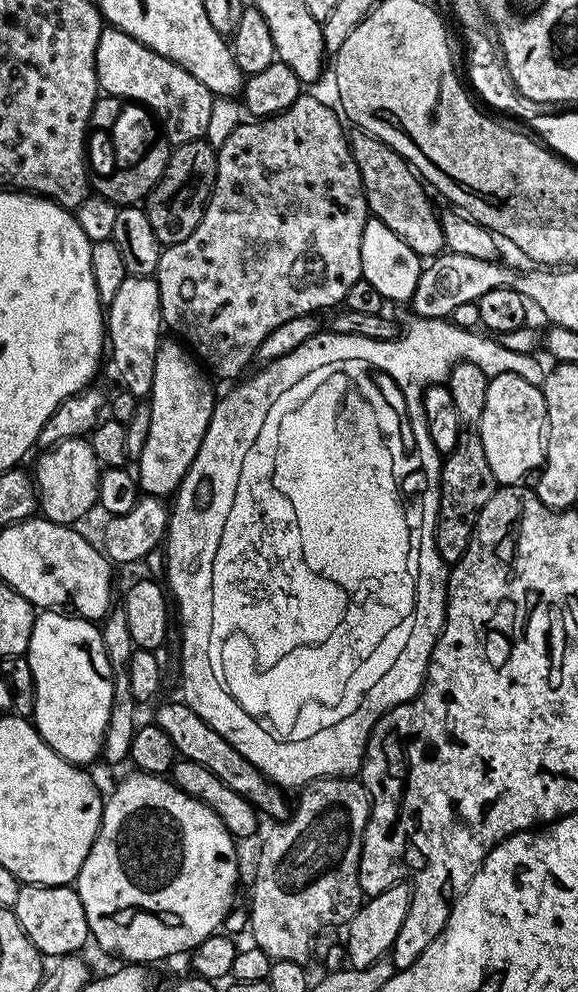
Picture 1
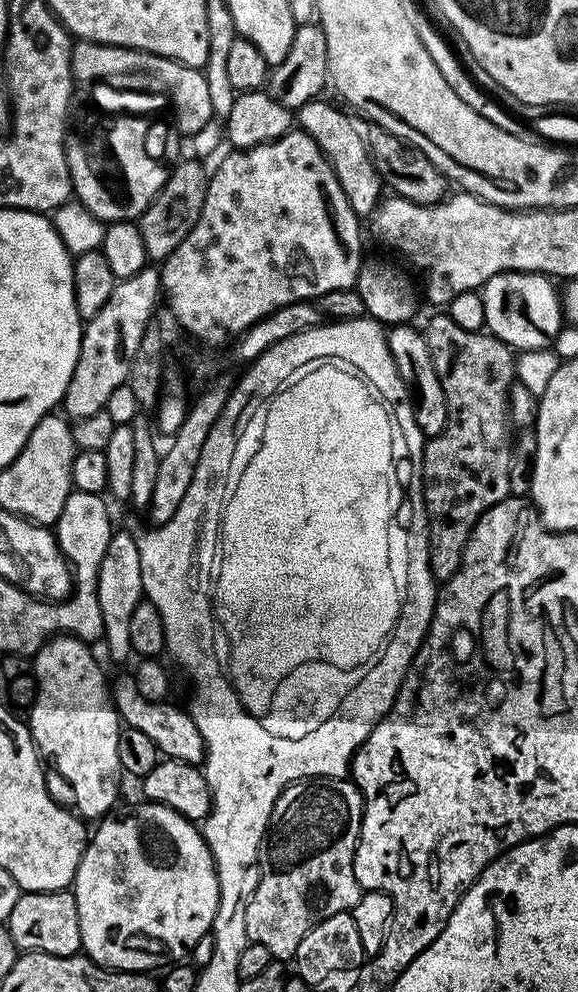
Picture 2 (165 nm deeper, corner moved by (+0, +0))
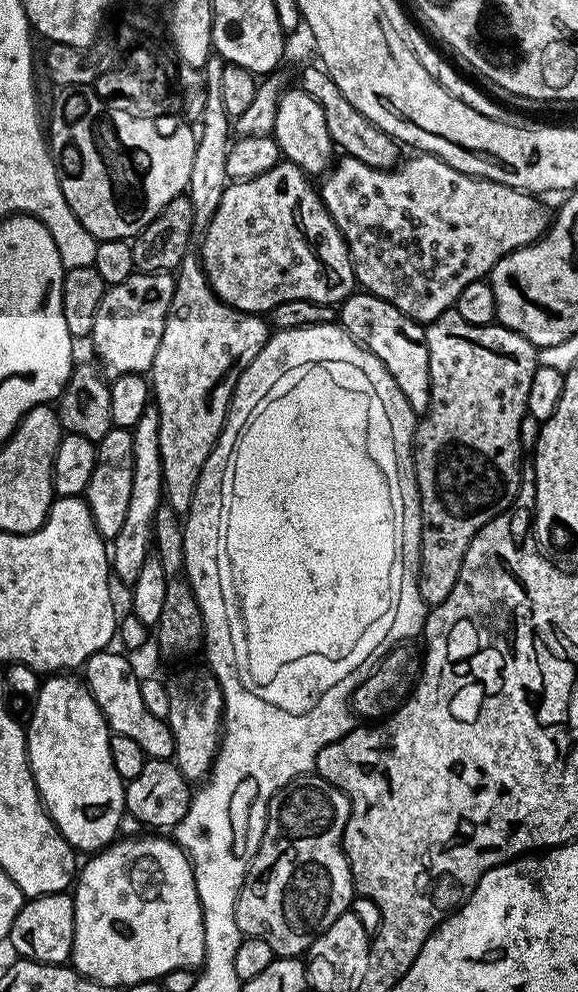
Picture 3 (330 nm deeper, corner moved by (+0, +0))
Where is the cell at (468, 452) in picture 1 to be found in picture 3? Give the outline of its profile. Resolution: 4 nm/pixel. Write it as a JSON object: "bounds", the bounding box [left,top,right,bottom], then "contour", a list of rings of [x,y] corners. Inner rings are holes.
{"bounds":[412,310,538,606],"contour":[[[455,310],[438,314],[424,328],[424,345],[430,354],[430,406],[416,421],[416,432],[412,435],[412,469],[416,475],[416,489],[420,495],[420,577],[418,578],[418,594],[422,594],[425,605],[435,606],[446,602],[446,594],[454,586],[458,578],[458,570],[462,566],[462,558],[478,530],[490,522],[498,514],[512,507],[520,489],[522,473],[520,473],[520,423],[526,420],[527,398],[530,393],[530,382],[533,381],[538,367],[538,349],[522,334],[505,328],[499,322],[491,324],[471,324]]]}

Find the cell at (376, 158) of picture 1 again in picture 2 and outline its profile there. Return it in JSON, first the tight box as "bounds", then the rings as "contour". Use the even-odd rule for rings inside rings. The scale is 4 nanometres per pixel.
{"bounds":[298,98,382,218],"contour":[[[324,98],[311,100],[298,110],[298,128],[299,131],[310,134],[310,138],[314,138],[314,142],[318,142],[322,154],[330,162],[330,166],[346,194],[346,202],[350,202],[356,215],[368,218],[376,211],[376,205],[382,199],[382,193],[380,193],[382,177],[376,171],[363,135],[352,129],[352,124],[348,121],[347,116],[349,113],[344,112],[339,112],[334,105],[327,104]]]}

